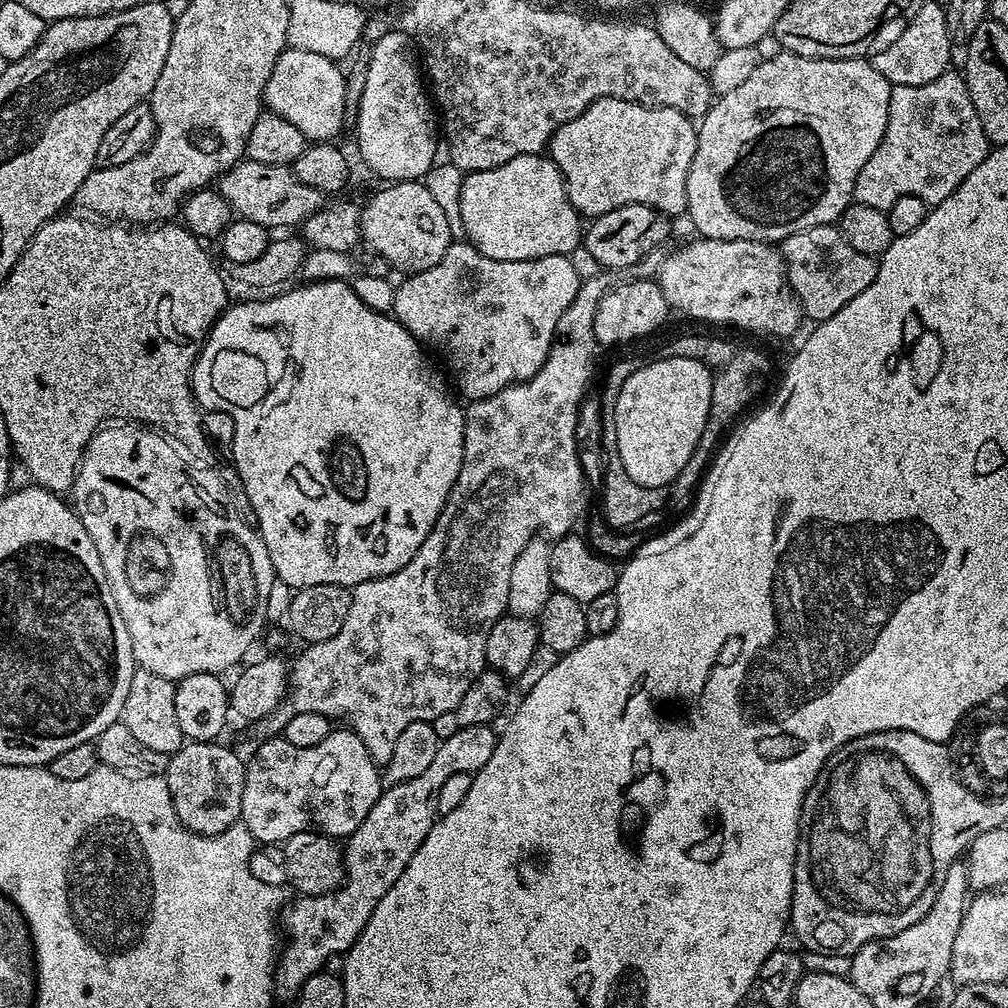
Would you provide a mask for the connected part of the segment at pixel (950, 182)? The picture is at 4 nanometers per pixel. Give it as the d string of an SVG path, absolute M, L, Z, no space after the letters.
M959 71L944 72L922 86L893 84L886 134L870 162L862 166L854 186L855 203L887 210L903 196L922 198L930 206L941 204L987 158L990 145L970 102L968 87Z

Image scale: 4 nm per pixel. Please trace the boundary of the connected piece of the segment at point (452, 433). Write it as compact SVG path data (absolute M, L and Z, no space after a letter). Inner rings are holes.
M347 279L313 280L301 285L301 288L284 290L289 292L269 295L272 296L269 300L244 300L225 308L209 330L200 357L192 367L192 393L201 408L223 414L230 421L232 460L236 463L244 496L256 515L254 524L270 554L275 579L286 582L293 590L323 584L337 584L351 590L367 580L377 580L402 570L402 566L418 554L418 546L426 542L434 522L438 522L438 514L442 514L442 506L446 506L446 498L450 498L450 490L462 466L464 408L452 401L444 385L445 377L432 369L420 341L389 313L376 312L366 306L366 302L354 294Z

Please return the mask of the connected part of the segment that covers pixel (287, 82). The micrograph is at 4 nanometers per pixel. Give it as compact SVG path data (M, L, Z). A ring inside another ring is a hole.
M289 46L278 58L270 82L266 82L263 103L267 111L298 126L305 141L328 142L343 129L346 84L345 69L337 61Z

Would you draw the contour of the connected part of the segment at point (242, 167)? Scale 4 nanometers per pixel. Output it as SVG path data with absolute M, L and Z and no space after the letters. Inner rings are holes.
M247 158L240 161L220 177L218 191L241 220L258 222L269 230L303 225L304 220L322 207L322 193L298 178L287 164L267 164Z

